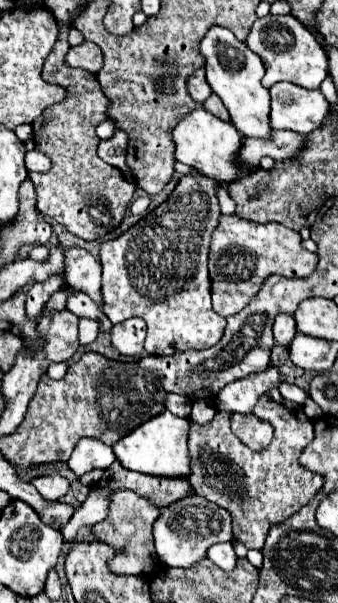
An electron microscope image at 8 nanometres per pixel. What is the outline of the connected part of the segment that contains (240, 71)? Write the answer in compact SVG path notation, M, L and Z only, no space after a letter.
M213 26L203 42L201 52L205 56L205 72L211 90L223 100L225 108L231 114L233 126L247 138L271 140L271 124L269 124L269 90L261 86L261 78L265 74L261 58L253 54L247 44L239 42L231 30L221 26Z

